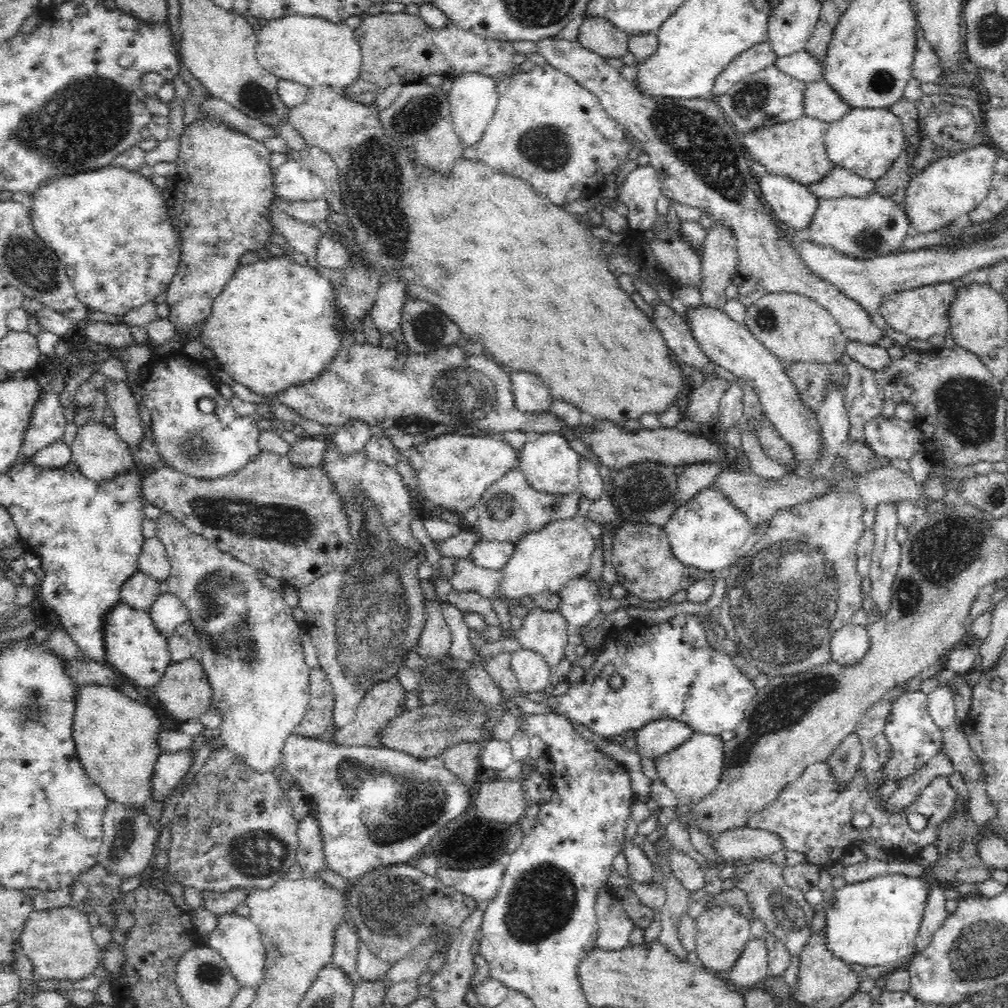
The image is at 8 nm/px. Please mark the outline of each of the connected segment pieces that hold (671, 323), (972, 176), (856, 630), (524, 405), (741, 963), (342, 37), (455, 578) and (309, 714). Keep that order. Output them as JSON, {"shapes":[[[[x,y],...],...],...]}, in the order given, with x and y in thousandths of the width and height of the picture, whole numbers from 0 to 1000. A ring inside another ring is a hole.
{"shapes":[[[[657,299],[653,300],[648,307],[648,318],[658,329],[671,356],[690,366],[696,366],[699,375],[704,371],[708,371],[707,361],[694,347],[688,334],[685,332],[685,328],[682,327],[681,320],[679,320],[677,313],[675,313],[666,303],[657,301]]],[[[980,144],[967,145],[966,147],[954,149],[947,153],[931,158],[925,165],[903,177],[902,184],[898,189],[896,209],[902,220],[903,229],[907,232],[925,232],[933,230],[937,224],[948,220],[954,212],[962,212],[970,206],[974,199],[978,198],[981,191],[987,159],[993,154],[990,150]]],[[[847,618],[832,623],[824,631],[824,655],[841,661],[854,656],[863,643],[863,632],[859,621]]],[[[507,369],[511,405],[520,411],[548,411],[551,396],[542,381],[524,369]]],[[[759,929],[746,930],[736,948],[732,951],[731,958],[724,964],[710,966],[728,974],[733,980],[744,981],[755,976],[761,970],[763,961],[763,940]]],[[[290,15],[280,19],[266,20],[263,26],[257,27],[254,56],[260,67],[271,71],[280,78],[291,79],[305,86],[323,84],[340,90],[353,81],[360,68],[360,54],[352,30],[341,24],[329,24],[313,16]]],[[[448,552],[446,574],[452,585],[472,587],[486,594],[491,592],[490,579],[494,575],[494,566],[470,561],[465,552]]],[[[309,663],[307,688],[303,711],[291,728],[306,732],[319,732],[321,726],[330,721],[332,703],[332,687],[321,664]]]]}

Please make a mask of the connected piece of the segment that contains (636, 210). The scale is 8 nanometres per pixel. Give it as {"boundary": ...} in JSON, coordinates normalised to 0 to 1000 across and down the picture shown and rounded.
{"boundary":[[[646,164],[633,166],[623,173],[614,186],[613,195],[626,230],[639,230],[649,223],[653,214],[651,198],[656,191],[653,170]]]}

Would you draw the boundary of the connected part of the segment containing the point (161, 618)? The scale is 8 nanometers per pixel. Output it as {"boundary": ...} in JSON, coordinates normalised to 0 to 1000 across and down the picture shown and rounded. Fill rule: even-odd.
{"boundary":[[[161,588],[149,605],[156,622],[164,627],[166,631],[177,619],[188,614],[188,601],[174,589]]]}

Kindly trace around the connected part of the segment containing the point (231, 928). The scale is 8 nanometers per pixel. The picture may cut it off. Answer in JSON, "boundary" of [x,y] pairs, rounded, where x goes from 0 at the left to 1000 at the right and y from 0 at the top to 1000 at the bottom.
{"boundary":[[[232,905],[221,906],[215,910],[212,923],[206,928],[206,938],[213,940],[223,948],[223,953],[235,965],[235,971],[241,979],[257,978],[260,970],[260,956],[262,954],[263,940],[259,932],[258,923],[250,911],[236,909]]]}

